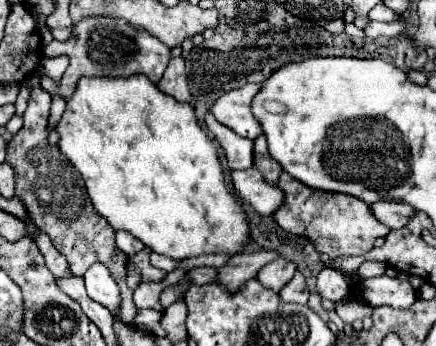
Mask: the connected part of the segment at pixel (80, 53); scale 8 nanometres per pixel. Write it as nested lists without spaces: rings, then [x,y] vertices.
[[[90,16],[90,18],[82,20],[80,24],[74,24],[72,30],[74,30],[74,36],[68,42],[52,40],[44,48],[46,58],[54,58],[54,56],[60,56],[60,54],[70,56],[70,66],[66,68],[60,82],[54,82],[52,78],[40,74],[40,86],[50,96],[60,96],[60,98],[68,100],[74,94],[78,80],[84,78],[84,76],[88,76],[88,78],[90,76],[128,78],[128,76],[134,76],[134,74],[144,74],[144,76],[148,76],[148,80],[152,84],[158,84],[164,70],[168,68],[170,48],[166,48],[166,44],[162,44],[158,38],[154,38],[146,30],[134,28],[126,20]]]

